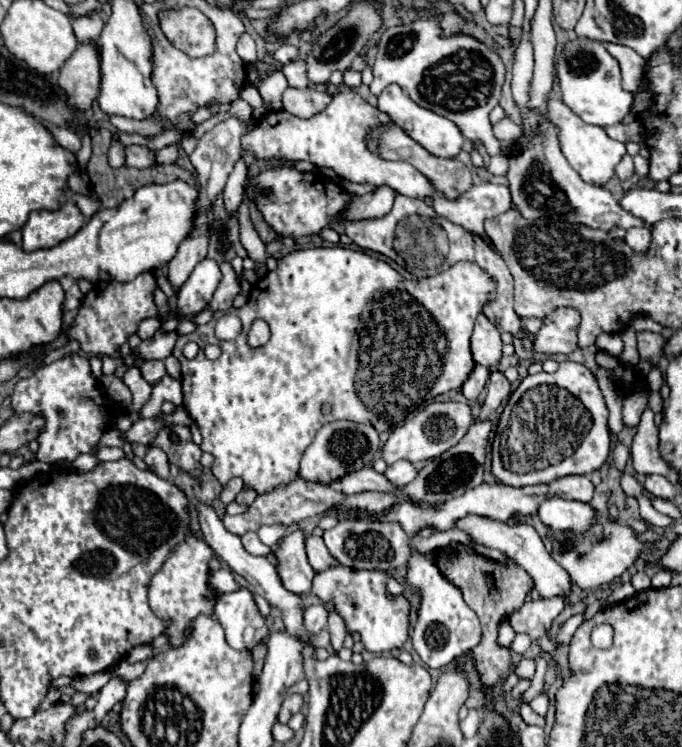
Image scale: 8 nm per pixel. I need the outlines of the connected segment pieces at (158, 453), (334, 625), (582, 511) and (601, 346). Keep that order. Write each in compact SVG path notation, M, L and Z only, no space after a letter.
M148 448L148 454L144 458L148 470L152 470L156 476L170 480L170 470L168 470L168 458L164 456L164 452L160 448Z
M330 608L330 614L328 614L328 630L330 630L330 638L332 638L332 648L334 650L340 650L342 648L342 642L344 638L348 636L346 634L346 626L344 626L344 620L340 618L340 614L336 610Z
M548 498L540 504L538 518L552 530L586 532L594 524L594 510L576 500Z
M600 334L598 338L596 338L596 346L598 346L598 350L602 350L602 352L608 352L610 356L620 356L622 354L622 350L624 350L624 342L622 342L622 338L620 338L620 334Z

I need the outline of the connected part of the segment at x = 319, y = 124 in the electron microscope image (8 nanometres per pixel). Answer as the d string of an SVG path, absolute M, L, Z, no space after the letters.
M342 90L332 98L332 104L320 116L312 116L312 120L300 120L298 116L292 116L284 110L280 112L268 112L252 132L246 132L241 138L244 152L252 152L256 158L264 160L306 160L314 166L332 168L340 178L352 180L352 182L368 182L374 186L388 184L398 194L404 194L408 198L428 198L432 196L434 184L420 174L412 164L408 162L388 162L372 152L368 152L364 136L372 126L390 124L390 118L380 112L378 108L364 102L354 90Z

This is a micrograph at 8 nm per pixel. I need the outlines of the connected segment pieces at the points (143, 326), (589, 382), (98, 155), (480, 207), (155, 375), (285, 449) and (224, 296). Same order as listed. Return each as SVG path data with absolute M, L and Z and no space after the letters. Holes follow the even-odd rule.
M148 318L143 320L138 327L138 335L153 335L161 327L161 322L158 318Z
M562 362L554 374L540 372L526 376L512 392L496 433L492 442L492 472L502 484L518 488L550 482L568 474L590 474L600 470L610 452L604 396L592 372L576 362ZM572 392L584 392L584 402Z
M98 130L92 134L92 158L88 162L88 174L90 174L90 180L92 180L92 190L94 194L98 194L98 198L102 200L102 206L104 208L116 208L120 206L126 198L130 198L140 186L146 186L146 184L168 184L172 180L188 180L190 184L194 184L190 172L178 168L176 164L156 164L152 168L146 168L146 170L138 170L138 168L128 168L128 166L122 166L122 168L112 168L108 164L108 158L106 158L106 152L108 152L108 146L110 146L110 134L108 130Z
M482 182L454 200L434 196L432 208L438 216L462 226L466 232L480 236L484 232L484 220L496 218L512 208L512 198L506 186Z
M150 360L150 362L142 362L140 364L140 372L142 372L142 378L148 384L154 386L166 374L166 368L164 368L164 362L162 360Z
M342 246L308 248L282 256L276 270L254 282L246 306L228 310L242 320L244 328L238 338L222 342L214 336L214 324L220 318L218 312L208 324L196 326L192 334L178 336L172 352L182 364L184 410L192 420L196 420L202 432L202 450L214 458L212 474L220 480L220 484L226 484L232 476L240 476L246 488L264 494L296 478L304 448L308 448L316 430L326 422L364 422L372 424L378 432L384 432L402 422L412 408L416 410L438 394L460 388L476 366L470 352L470 336L474 320L482 312L484 302L494 294L494 284L496 282L492 276L488 276L488 272L468 262L454 264L446 272L440 272L432 278L410 282L386 262L372 258L366 252L356 252ZM256 318L268 322L270 340L260 348L250 348L246 342L246 328L250 328ZM354 334L356 342L352 344ZM190 340L200 346L200 352L194 360L184 358L182 354L184 344ZM208 344L218 344L222 348L222 356L218 360L208 360L204 356L204 348ZM416 368L424 368L424 372L418 374ZM324 402L334 406L334 414L324 416L320 412Z
M228 260L220 262L220 270L222 270L222 282L218 284L218 288L216 288L216 292L214 292L214 296L212 296L210 304L208 304L208 308L212 312L218 312L218 310L224 312L224 310L228 310L232 306L234 296L240 294L240 282L238 282L236 272L232 270L232 266L230 266Z

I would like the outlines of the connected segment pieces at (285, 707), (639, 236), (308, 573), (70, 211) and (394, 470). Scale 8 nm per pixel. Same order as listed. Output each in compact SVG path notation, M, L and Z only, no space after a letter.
M300 694L288 696L288 698L284 700L284 704L282 704L282 708L280 708L278 720L280 720L280 722L288 722L288 720L290 720L290 714L300 712L300 708L302 708L302 696L300 696Z
M630 228L624 240L632 250L646 254L650 250L650 228Z
M300 530L282 538L280 548L276 550L276 558L278 558L278 574L284 582L284 588L294 594L310 592L314 570L306 560L304 534Z
M64 202L56 212L32 212L22 228L22 248L26 252L58 246L84 226L84 216L76 204Z
M398 460L396 464L390 464L384 470L384 476L396 486L404 486L416 478L416 468L408 460Z

